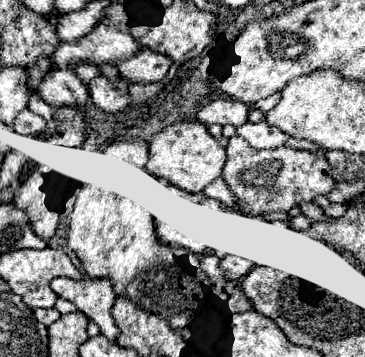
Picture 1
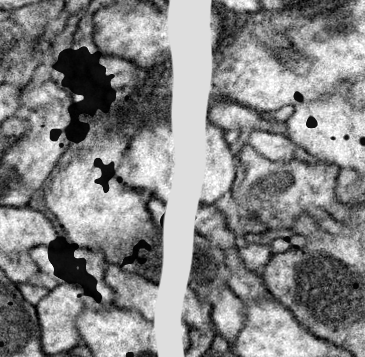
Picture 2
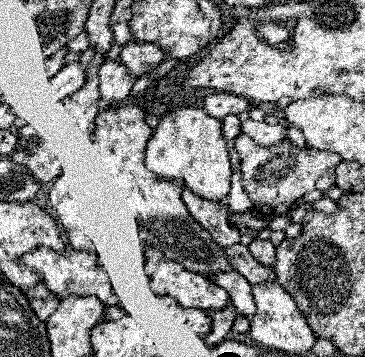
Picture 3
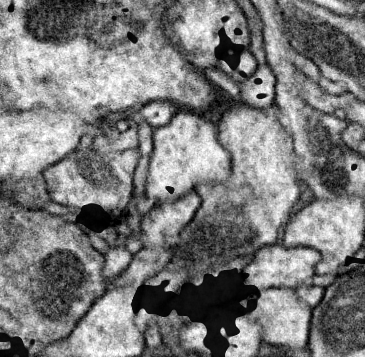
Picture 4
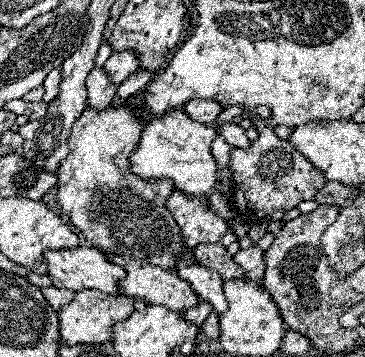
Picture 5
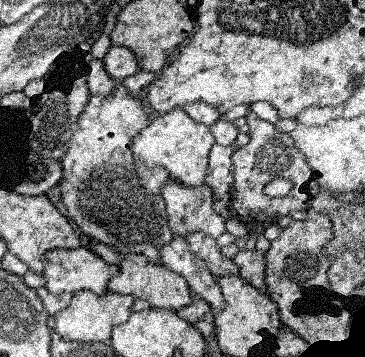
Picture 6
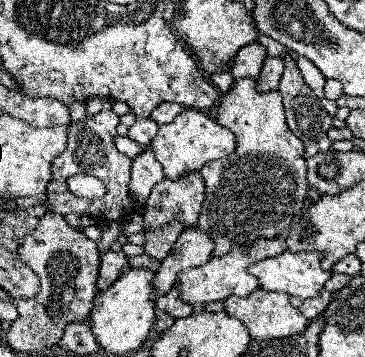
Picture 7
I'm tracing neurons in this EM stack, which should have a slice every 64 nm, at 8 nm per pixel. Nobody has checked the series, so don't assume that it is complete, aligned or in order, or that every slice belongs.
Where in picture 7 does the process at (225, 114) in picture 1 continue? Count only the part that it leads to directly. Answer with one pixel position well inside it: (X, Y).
(165, 114)

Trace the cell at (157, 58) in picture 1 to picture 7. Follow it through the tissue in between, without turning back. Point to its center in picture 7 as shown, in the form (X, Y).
(248, 62)

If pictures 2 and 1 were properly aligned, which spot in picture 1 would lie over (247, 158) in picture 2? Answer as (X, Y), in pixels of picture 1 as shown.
(234, 148)

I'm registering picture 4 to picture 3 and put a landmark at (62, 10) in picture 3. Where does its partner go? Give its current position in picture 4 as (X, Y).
(311, 24)

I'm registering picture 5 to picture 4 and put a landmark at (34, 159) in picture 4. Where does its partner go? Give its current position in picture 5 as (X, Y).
(335, 161)

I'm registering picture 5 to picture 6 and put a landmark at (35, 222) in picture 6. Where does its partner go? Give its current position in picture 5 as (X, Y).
(27, 225)

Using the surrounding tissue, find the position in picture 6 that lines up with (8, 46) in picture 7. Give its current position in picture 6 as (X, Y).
(356, 46)

